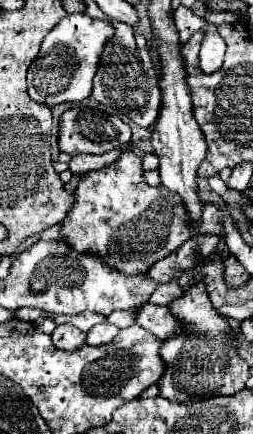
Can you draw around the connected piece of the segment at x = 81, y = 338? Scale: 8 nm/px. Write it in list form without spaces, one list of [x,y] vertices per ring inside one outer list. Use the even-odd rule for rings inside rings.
[[[65,323],[65,325],[57,325],[55,331],[51,333],[53,343],[59,349],[77,349],[81,345],[85,345],[85,333],[79,331],[75,325]]]

